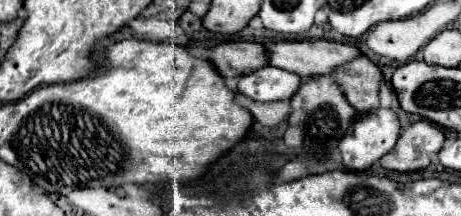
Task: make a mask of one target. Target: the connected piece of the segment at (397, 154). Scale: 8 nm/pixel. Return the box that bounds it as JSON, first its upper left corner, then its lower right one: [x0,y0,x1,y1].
[379,120,443,172]

